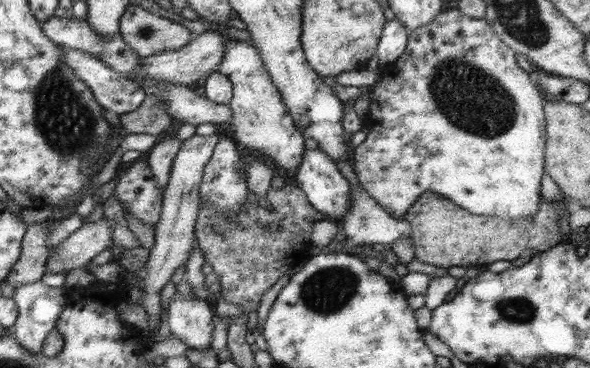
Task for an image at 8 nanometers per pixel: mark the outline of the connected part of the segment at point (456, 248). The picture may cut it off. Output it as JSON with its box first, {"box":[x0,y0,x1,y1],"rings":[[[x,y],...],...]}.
{"box":[403,192,564,269],"rings":[[[429,192],[418,198],[413,209],[403,219],[411,226],[415,260],[449,269],[451,266],[482,267],[497,260],[513,261],[528,248],[533,248],[535,254],[552,249],[564,242],[556,217],[559,213],[560,210],[554,204],[549,204],[542,198],[538,212],[522,217],[522,220],[472,214],[440,194]]]}

